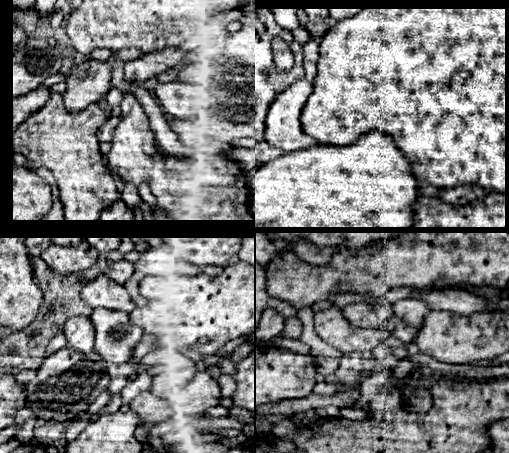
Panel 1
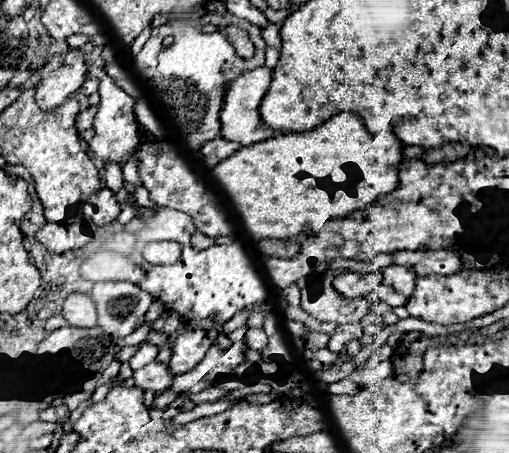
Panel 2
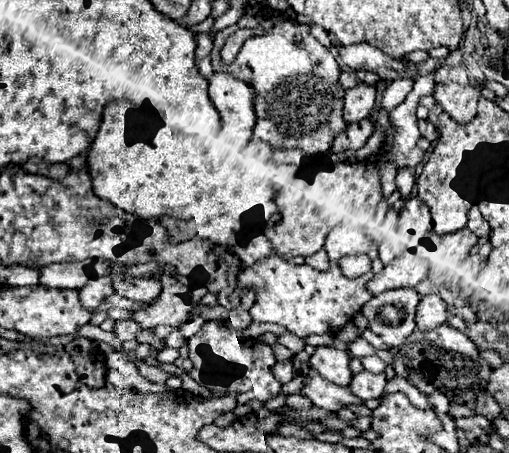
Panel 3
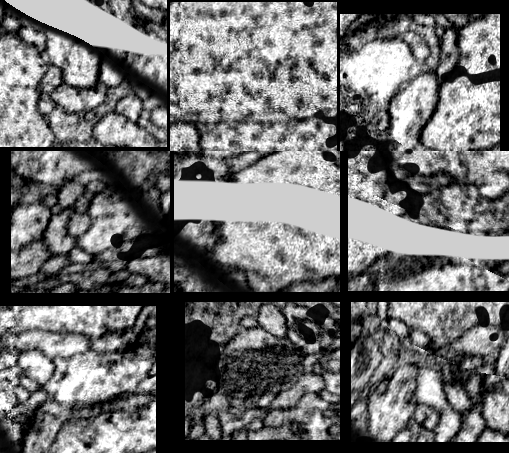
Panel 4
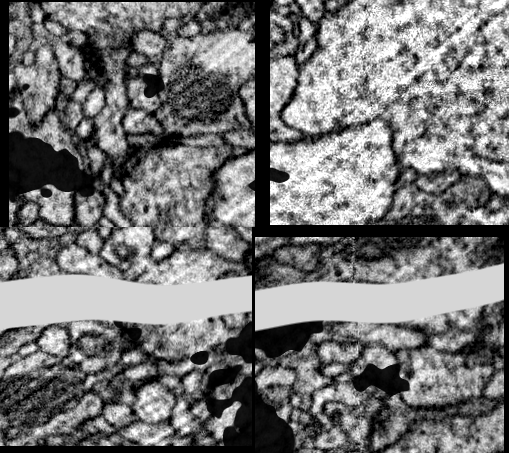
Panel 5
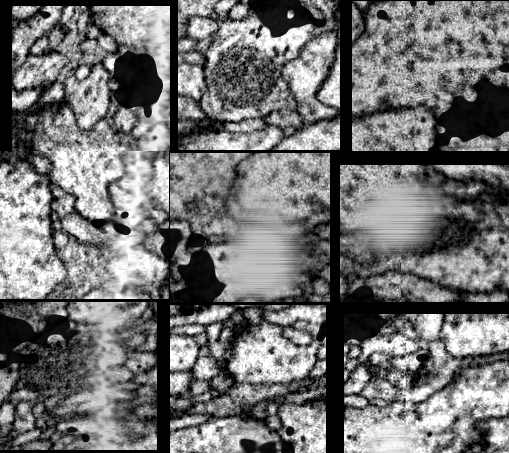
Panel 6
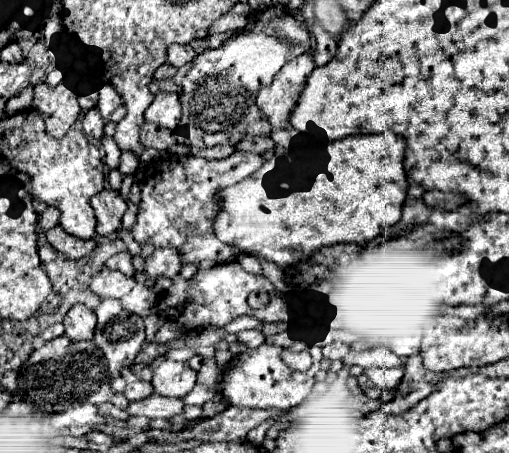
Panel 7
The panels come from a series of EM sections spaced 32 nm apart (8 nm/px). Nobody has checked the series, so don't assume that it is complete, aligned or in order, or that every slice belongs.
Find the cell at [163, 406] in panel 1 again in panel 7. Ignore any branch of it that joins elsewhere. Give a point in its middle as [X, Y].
[141, 390]

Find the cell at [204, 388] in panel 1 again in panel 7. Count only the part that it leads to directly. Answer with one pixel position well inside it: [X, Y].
[157, 407]

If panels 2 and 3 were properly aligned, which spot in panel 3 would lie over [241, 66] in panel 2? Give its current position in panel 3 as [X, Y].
[233, 73]

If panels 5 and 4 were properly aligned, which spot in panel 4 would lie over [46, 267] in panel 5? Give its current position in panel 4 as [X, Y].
[84, 142]

